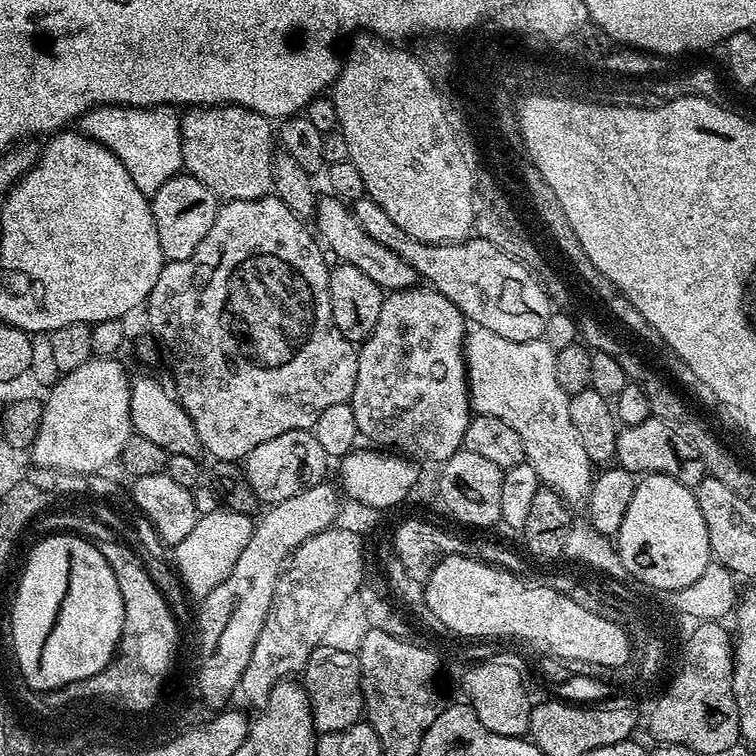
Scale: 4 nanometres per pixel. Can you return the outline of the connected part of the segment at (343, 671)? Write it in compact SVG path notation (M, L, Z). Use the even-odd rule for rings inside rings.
M321 646L313 650L302 669L302 683L312 703L312 717L317 733L346 730L361 719L364 711L364 692L360 689L360 657L352 652L327 652Z

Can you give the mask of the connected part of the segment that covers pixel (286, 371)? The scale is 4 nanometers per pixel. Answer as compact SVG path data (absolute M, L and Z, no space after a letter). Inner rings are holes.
M274 194L257 200L230 200L221 203L216 210L214 226L210 226L210 234L202 238L198 250L194 250L194 254L185 260L167 261L162 274L158 274L158 282L154 282L154 290L150 290L148 295L148 324L157 336L155 339L169 348L172 380L176 383L174 395L186 414L190 414L190 422L194 422L194 430L198 430L201 449L205 453L209 452L213 461L240 462L250 454L250 450L254 450L254 446L262 446L262 442L270 442L270 438L278 438L278 434L286 434L290 430L310 430L318 422L322 410L349 403L354 394L354 382L358 378L358 348L344 337L338 326L334 326L328 289L330 264L324 261L325 253L317 237L310 231L309 225L307 228L304 224L307 223L301 217L295 216L290 206L286 206L286 202L282 202Z

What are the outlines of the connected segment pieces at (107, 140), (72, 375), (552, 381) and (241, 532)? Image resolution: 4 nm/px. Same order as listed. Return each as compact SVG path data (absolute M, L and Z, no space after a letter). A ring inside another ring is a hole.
M97 106L84 113L82 131L91 140L109 148L126 166L130 178L134 178L134 186L145 194L156 192L162 182L183 169L180 116L175 107Z
M93 358L78 370L65 372L43 401L44 413L38 434L32 440L30 455L37 469L56 469L62 473L103 473L107 464L115 465L122 454L122 446L133 436L130 422L132 386L130 376L116 358Z
M473 327L467 333L464 346L468 399L472 402L473 413L498 418L518 433L518 438L522 438L525 461L537 471L541 485L553 488L569 506L583 505L592 488L594 465L590 458L586 458L586 450L582 450L582 438L578 438L578 430L574 430L574 422L570 422L569 395L562 390L562 386L558 386L558 374L554 374L556 353L543 338L514 342L485 328Z
M217 510L197 519L194 530L190 530L190 534L186 534L186 538L174 546L174 568L189 597L202 598L210 594L210 590L214 590L214 586L218 586L218 582L222 582L222 578L234 570L238 554L242 554L246 542L250 542L253 527L253 517L227 510Z

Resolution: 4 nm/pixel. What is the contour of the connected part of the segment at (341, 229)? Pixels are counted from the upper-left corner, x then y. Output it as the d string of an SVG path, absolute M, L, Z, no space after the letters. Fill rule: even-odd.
M331 194L321 195L316 201L315 220L314 232L319 243L329 253L332 251L339 263L354 266L354 270L362 270L362 274L366 274L366 278L371 278L385 293L417 287L418 277L414 266L410 266L403 258L398 258L394 250L386 250L386 246L374 242L374 238L370 238L370 234L366 234L366 230L358 226L358 220L354 218L351 207L338 197Z

